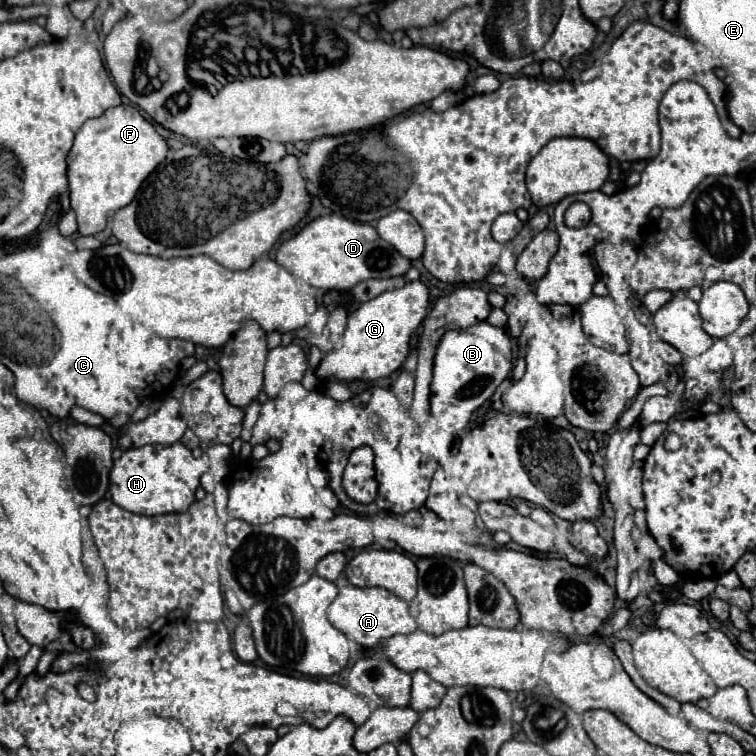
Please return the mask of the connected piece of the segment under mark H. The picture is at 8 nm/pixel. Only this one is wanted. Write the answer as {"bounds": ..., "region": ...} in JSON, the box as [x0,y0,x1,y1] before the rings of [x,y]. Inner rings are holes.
{"bounds":[109,444,209,516],"region":[[[147,444],[139,448],[129,448],[119,460],[115,460],[111,470],[109,492],[117,506],[145,516],[185,512],[195,502],[195,490],[199,488],[199,478],[209,468],[209,458],[193,458],[191,450],[181,444]]]}

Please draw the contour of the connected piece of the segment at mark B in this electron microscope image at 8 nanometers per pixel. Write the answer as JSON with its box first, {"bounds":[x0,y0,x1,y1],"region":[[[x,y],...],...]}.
{"bounds":[431,322,513,432],"region":[[[479,322],[469,328],[445,332],[435,354],[431,382],[431,418],[447,430],[461,432],[471,414],[483,406],[497,386],[509,376],[513,362],[513,342],[505,328],[495,328],[489,322]]]}

